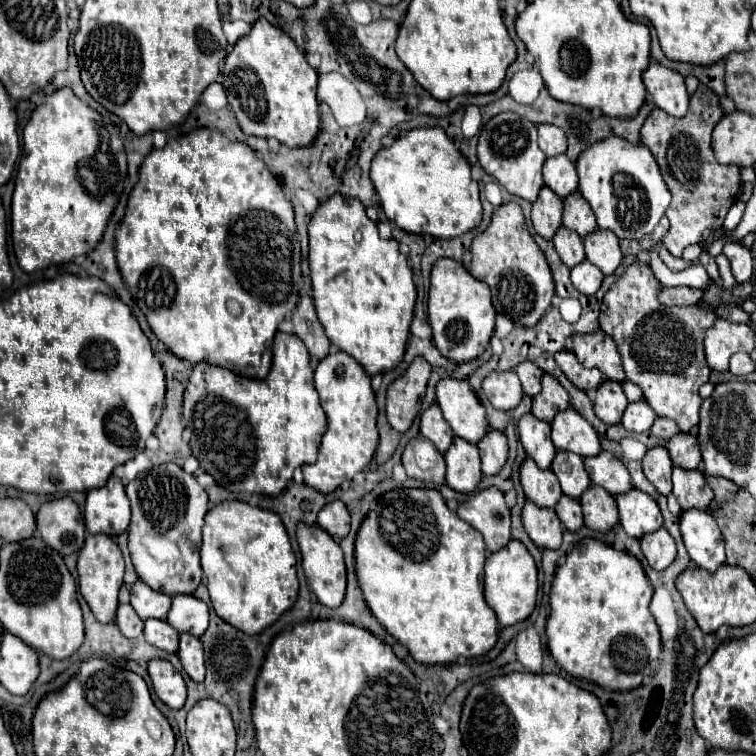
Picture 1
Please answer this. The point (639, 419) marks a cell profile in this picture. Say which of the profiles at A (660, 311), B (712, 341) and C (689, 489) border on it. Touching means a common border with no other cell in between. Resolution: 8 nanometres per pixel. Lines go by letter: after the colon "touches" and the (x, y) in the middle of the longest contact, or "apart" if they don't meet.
A: touches (651, 407)
B: apart
C: apart

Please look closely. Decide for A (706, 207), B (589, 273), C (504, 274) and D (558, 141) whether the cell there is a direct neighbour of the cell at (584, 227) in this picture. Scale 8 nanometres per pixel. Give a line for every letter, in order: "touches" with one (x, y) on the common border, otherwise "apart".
A: apart
B: apart
C: apart
D: apart

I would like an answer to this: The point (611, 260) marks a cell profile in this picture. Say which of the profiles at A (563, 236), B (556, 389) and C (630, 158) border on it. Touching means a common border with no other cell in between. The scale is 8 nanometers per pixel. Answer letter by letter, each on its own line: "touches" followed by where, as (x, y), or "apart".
A: touches (584, 249)
B: apart
C: touches (611, 231)

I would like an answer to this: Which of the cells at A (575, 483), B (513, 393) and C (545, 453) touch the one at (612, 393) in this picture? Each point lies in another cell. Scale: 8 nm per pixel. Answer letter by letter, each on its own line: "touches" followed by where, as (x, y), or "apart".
A: apart
B: apart
C: apart

